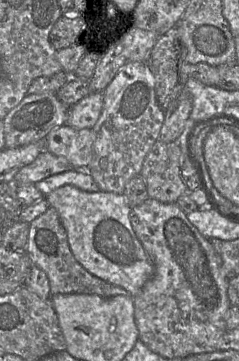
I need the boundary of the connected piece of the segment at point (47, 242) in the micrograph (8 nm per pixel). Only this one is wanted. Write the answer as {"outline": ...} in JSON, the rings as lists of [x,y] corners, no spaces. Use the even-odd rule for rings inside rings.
{"outline":[[[49,207],[45,213],[29,223],[29,236],[25,250],[31,263],[45,272],[50,284],[50,294],[91,294],[100,297],[130,296],[123,288],[110,284],[84,269],[73,256],[67,233],[57,211]]]}

